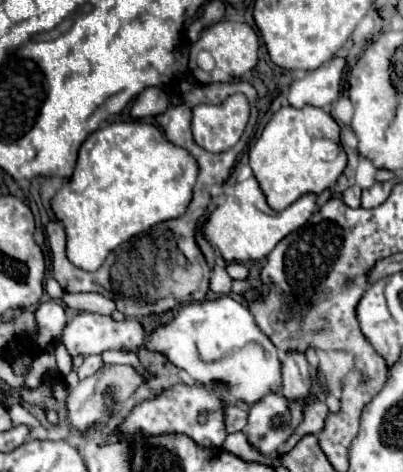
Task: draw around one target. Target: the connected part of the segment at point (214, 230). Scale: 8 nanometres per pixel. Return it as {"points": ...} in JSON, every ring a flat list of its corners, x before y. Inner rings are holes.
{"points":[[256,179,242,181,206,219,202,227,204,239,222,255,226,263,232,261,260,261,292,231,300,229,316,209,316,195,304,195,284,211,272,211,256,183]]}

